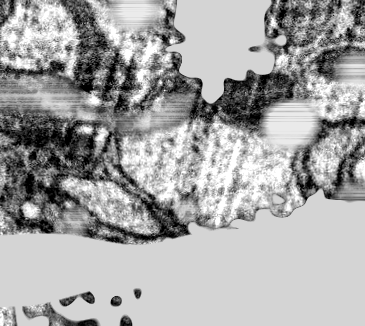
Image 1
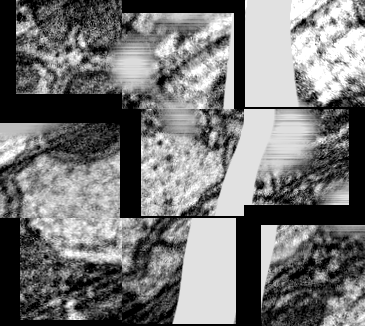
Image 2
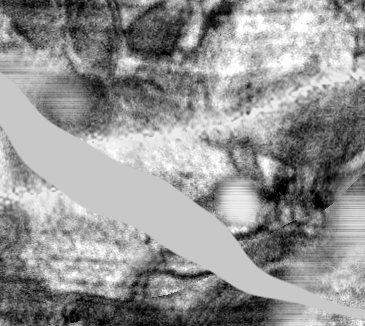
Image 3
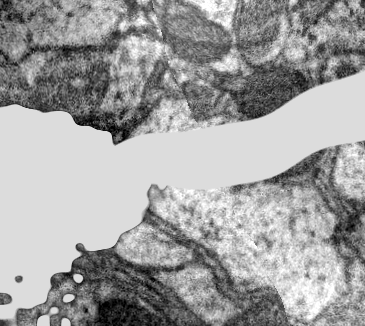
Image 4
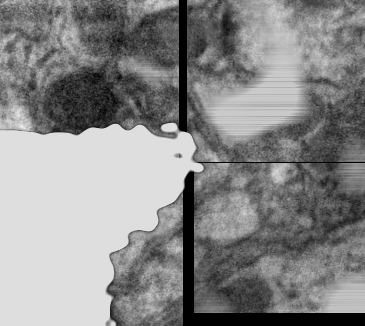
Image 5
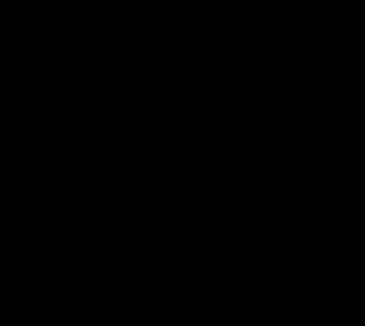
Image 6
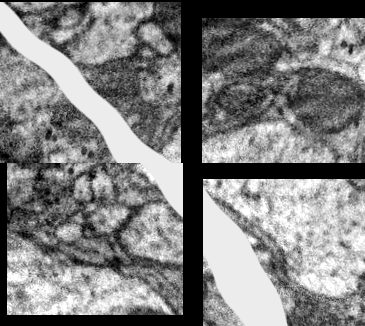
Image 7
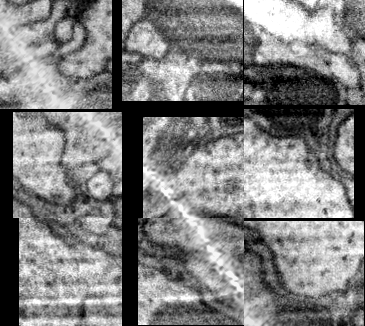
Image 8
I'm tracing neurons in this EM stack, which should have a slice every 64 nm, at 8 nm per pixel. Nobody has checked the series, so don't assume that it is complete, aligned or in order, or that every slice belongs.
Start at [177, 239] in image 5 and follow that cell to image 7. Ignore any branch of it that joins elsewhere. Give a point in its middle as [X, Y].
[156, 235]

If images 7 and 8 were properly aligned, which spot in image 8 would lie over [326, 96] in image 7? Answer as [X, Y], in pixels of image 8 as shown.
[296, 95]

